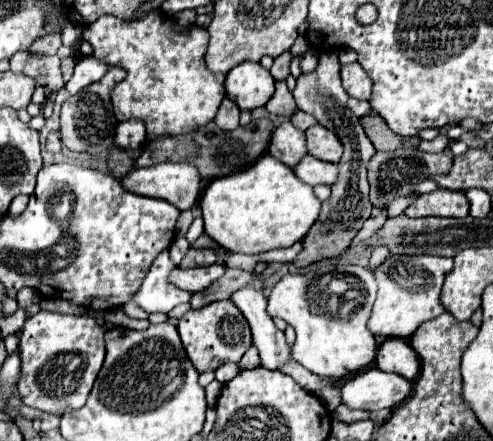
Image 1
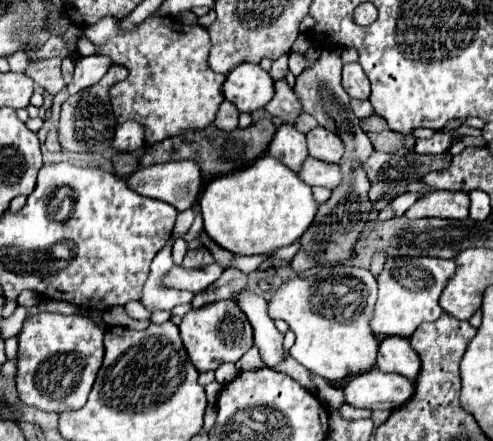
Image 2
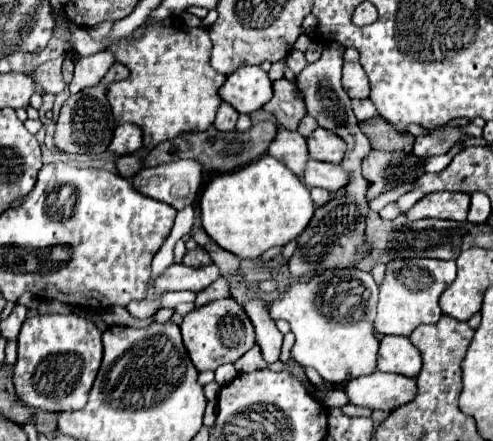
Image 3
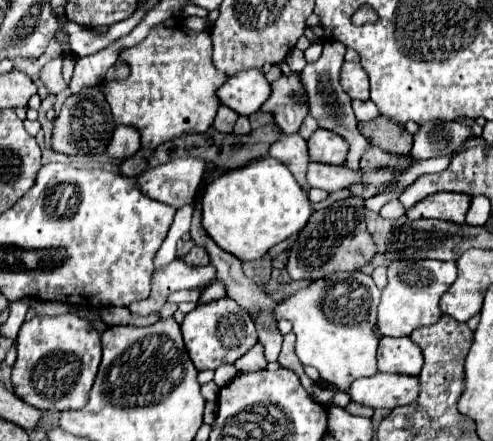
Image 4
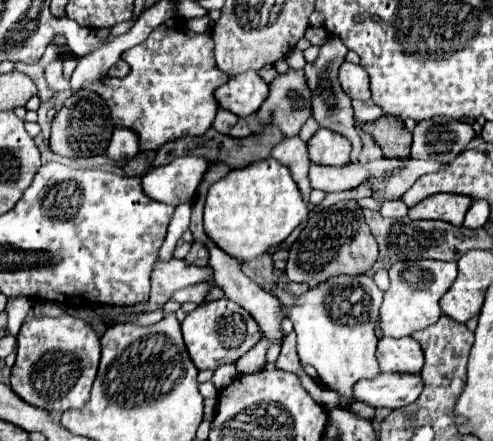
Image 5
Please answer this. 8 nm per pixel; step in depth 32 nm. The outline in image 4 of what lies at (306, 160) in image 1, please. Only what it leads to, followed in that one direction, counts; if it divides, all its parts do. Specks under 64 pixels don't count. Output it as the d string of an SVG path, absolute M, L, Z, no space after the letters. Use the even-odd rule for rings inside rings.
M310 162L306 180L312 188L322 188L326 192L336 192L336 190L342 190L342 188L348 188L360 176L362 176L362 172L354 172L354 170L344 168L344 166Z

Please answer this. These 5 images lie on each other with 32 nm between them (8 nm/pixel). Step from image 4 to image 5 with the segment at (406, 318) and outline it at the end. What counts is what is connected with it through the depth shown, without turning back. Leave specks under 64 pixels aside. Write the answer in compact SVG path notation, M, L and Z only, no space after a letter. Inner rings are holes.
M416 260L416 262L396 262L388 270L390 288L384 292L384 302L380 306L380 330L384 336L404 338L412 332L436 324L442 316L438 300L456 280L456 262L440 260Z

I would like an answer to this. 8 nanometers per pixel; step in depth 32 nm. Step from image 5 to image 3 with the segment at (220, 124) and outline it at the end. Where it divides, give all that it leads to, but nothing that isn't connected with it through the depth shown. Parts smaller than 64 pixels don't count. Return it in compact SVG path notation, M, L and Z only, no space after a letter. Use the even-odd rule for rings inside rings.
M222 102L220 108L218 108L214 126L220 128L222 132L230 132L230 130L236 128L236 122L238 122L238 112L236 112L236 108L232 108L228 102Z

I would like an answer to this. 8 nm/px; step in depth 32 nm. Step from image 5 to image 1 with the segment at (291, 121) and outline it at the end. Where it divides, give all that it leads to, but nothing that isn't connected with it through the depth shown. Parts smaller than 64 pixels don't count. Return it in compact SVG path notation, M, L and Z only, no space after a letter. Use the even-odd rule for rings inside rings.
M276 82L276 92L268 100L266 110L272 114L280 114L280 116L292 116L296 112L296 102L290 90L286 88L286 82Z

